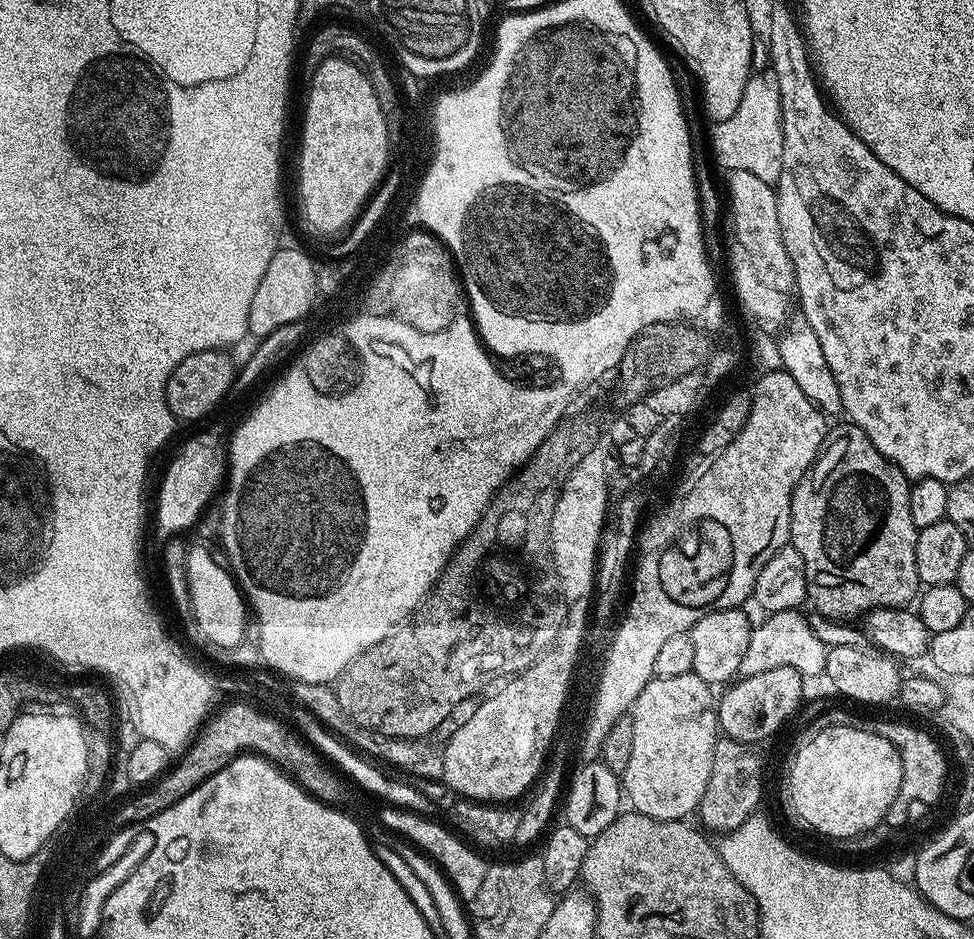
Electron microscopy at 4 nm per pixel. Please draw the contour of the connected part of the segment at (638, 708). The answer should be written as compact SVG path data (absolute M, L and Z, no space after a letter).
M687 672L686 674L678 674L678 678L662 678L655 677L642 690L642 694L638 694L638 698L632 704L630 719L634 726L634 746L630 753L630 762L626 765L626 770L622 773L622 792L635 811L640 812L643 816L649 816L655 820L684 820L688 815L695 813L699 809L702 798L706 794L706 786L710 782L710 770L714 762L714 750L716 749L716 741L718 739L718 721L716 718L717 701L712 700L713 685L708 684L702 678L698 678L695 672Z

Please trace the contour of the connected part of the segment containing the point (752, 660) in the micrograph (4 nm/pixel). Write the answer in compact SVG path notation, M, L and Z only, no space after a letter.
M799 611L773 612L768 621L752 630L752 637L746 646L746 654L742 654L741 677L762 674L775 668L793 668L801 678L825 675L828 666L829 647L814 634L807 621Z

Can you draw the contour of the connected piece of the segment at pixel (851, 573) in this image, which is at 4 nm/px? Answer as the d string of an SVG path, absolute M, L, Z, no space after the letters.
M855 426L849 427L849 432L844 432L841 436L833 435L825 443L821 453L816 457L815 464L812 465L807 477L801 480L800 485L792 495L792 505L790 506L790 544L802 554L802 562L806 566L806 574L810 585L810 604L813 604L815 611L829 619L843 621L844 616L851 612L856 612L859 608L871 610L874 608L899 608L908 606L917 599L918 591L921 587L918 578L918 566L916 565L916 534L918 529L914 526L914 518L910 518L910 494L912 493L910 481L904 475L904 471L897 468L887 458L880 453L870 442L870 438L862 429Z

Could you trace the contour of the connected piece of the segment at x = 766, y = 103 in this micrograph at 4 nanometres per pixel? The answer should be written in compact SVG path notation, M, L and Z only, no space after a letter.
M772 70L757 71L748 77L746 90L742 90L742 102L738 102L738 110L730 114L730 118L715 121L712 127L712 152L718 163L728 172L744 170L762 181L775 185L782 174L782 100L779 98L778 78Z

